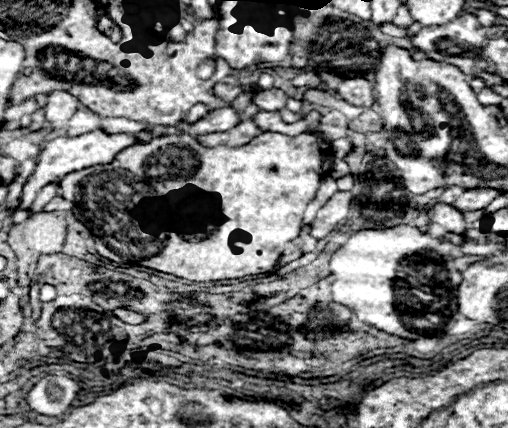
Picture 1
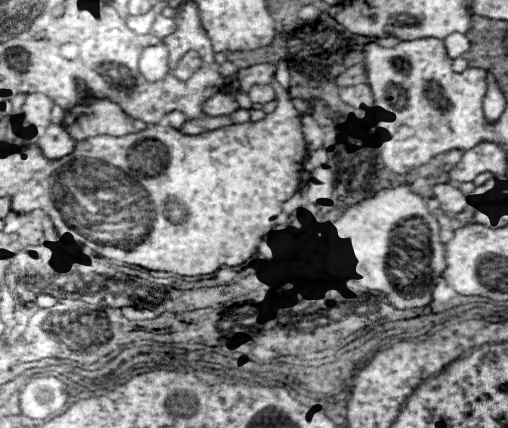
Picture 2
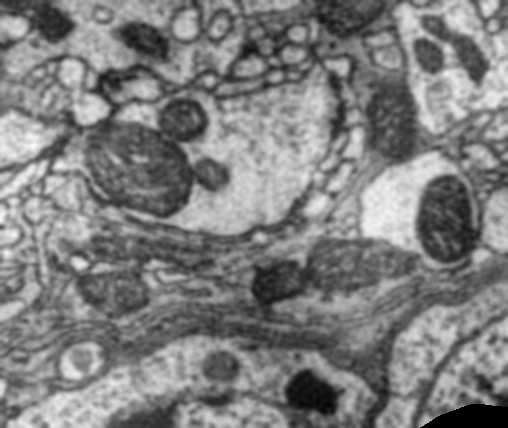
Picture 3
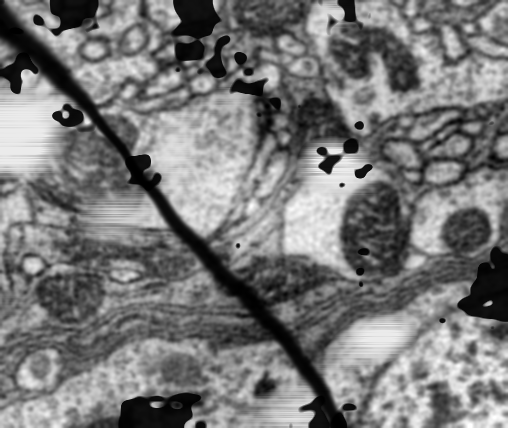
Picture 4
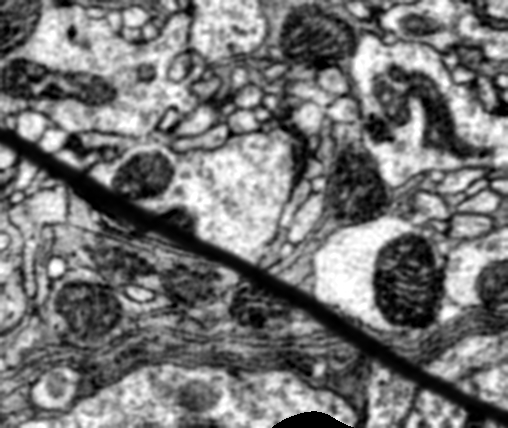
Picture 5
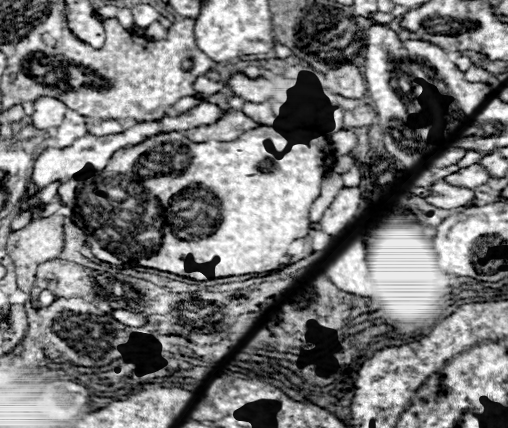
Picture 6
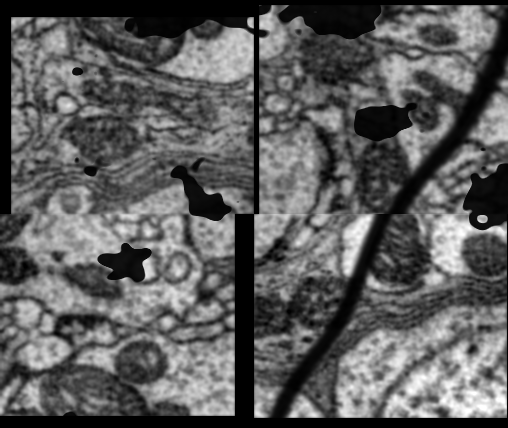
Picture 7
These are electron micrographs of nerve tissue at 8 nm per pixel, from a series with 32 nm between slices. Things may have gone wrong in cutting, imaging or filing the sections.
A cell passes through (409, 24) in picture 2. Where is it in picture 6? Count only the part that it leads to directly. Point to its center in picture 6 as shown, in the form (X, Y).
(456, 25)

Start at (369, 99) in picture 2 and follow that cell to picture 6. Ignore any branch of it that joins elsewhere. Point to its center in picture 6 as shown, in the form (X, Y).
(365, 115)

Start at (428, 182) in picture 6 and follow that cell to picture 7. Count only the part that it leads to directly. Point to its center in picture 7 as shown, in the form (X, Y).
(434, 194)

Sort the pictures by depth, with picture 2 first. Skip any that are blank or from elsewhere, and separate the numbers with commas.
2, 3, 7, 4, 5, 1, 6

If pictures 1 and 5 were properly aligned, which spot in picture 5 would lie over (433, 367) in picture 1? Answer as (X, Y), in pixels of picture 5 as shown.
(421, 360)

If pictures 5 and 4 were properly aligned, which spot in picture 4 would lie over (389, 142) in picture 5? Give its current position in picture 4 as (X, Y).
(352, 93)

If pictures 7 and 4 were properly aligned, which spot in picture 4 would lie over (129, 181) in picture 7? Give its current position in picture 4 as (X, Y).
(95, 340)

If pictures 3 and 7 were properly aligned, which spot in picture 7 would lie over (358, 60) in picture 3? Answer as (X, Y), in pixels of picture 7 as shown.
(345, 112)

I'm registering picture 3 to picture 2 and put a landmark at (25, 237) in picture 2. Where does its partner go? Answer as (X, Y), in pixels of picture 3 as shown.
(59, 201)

